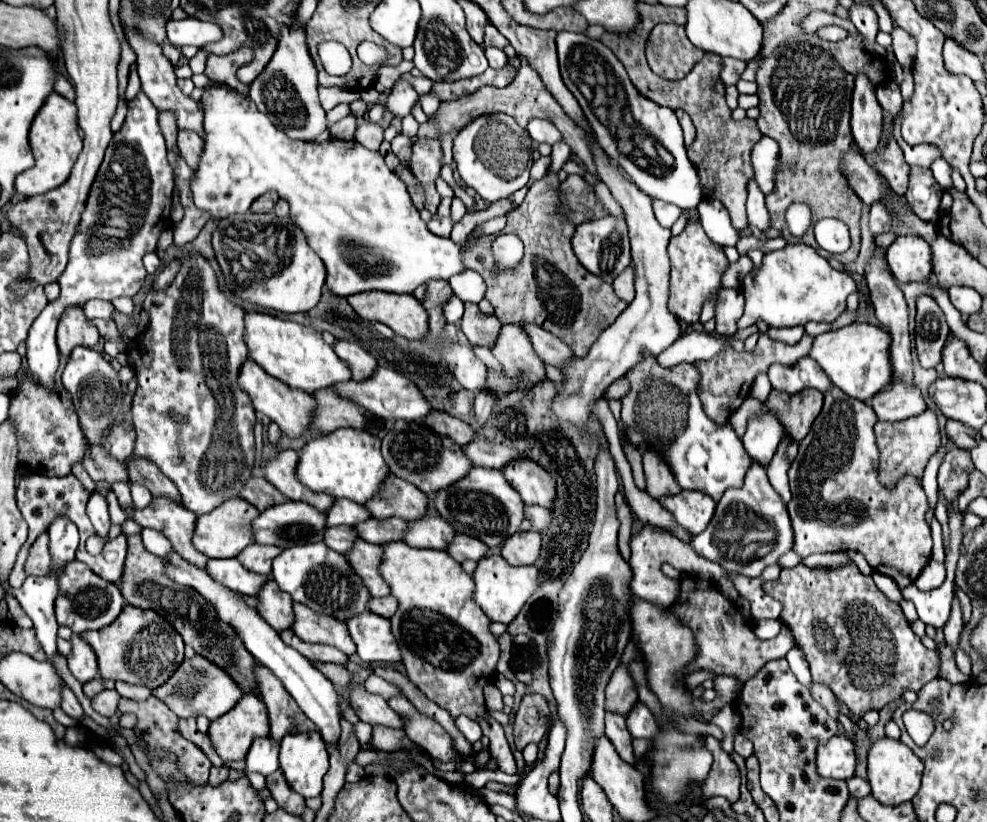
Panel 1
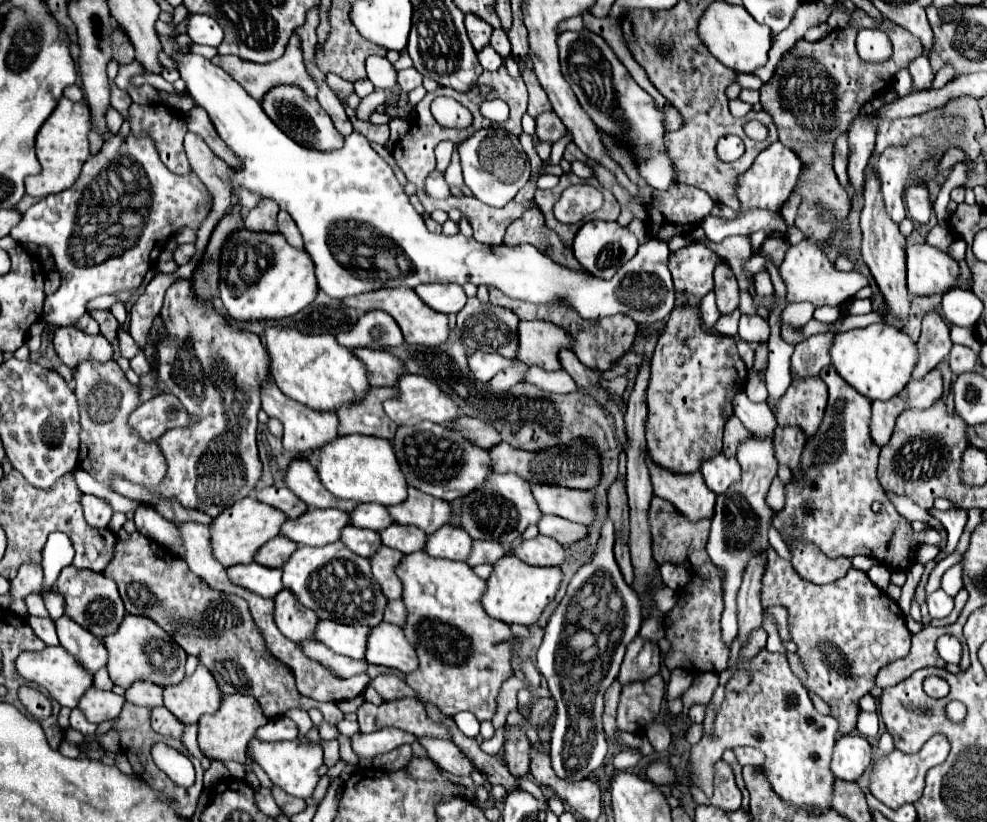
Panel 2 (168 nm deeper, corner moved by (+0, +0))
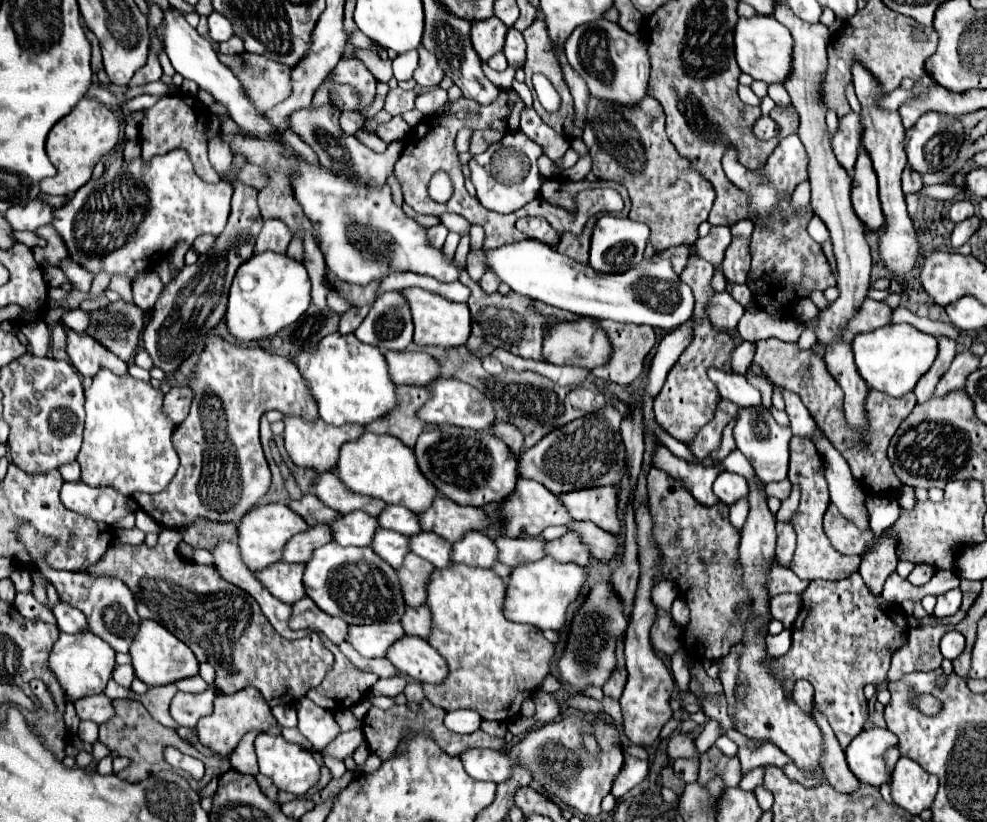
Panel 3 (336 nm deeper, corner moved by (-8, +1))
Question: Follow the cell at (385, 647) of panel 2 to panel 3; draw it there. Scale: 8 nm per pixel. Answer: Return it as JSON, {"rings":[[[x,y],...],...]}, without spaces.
{"rings":[[[404,636],[396,642],[386,658],[404,674],[422,684],[440,684],[450,672],[446,660],[426,640],[418,636]]]}

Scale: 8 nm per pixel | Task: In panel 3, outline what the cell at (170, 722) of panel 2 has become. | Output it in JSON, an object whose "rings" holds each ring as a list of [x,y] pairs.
{"rings":[[[166,684],[166,686],[150,688],[146,694],[134,694],[134,692],[130,692],[130,698],[142,702],[142,706],[146,706],[146,710],[150,712],[150,716],[156,722],[160,722],[162,726],[168,726],[168,728],[174,728],[176,730],[178,724],[174,722],[174,718],[168,712],[170,700],[174,698],[176,692],[178,692],[178,688],[174,684]]]}

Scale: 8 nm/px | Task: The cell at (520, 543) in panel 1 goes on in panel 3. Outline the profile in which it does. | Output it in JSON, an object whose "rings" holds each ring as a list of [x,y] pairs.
{"rings":[[[572,530],[558,540],[546,542],[546,554],[556,558],[558,562],[576,562],[580,566],[588,566],[590,558],[592,558],[590,550],[586,550],[586,546],[582,546],[582,540]]]}

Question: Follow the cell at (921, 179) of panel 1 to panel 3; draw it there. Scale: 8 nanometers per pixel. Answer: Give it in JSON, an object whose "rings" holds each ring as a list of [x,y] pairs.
{"rings":[[[908,164],[902,172],[902,190],[904,190],[904,194],[912,194],[912,192],[922,190],[922,176],[916,170],[910,170]]]}

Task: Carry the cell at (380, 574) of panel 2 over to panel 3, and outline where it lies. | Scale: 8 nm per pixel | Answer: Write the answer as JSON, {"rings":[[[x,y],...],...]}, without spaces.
{"rings":[[[416,554],[406,556],[404,566],[398,570],[398,578],[400,578],[404,600],[408,606],[418,608],[426,604],[426,594],[428,594],[426,586],[432,570],[434,566],[430,566],[430,562],[426,562],[424,558]]]}

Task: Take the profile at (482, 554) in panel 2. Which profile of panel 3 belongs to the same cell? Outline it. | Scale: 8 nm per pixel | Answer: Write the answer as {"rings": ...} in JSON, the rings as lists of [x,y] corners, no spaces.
{"rings":[[[498,538],[496,546],[500,550],[500,562],[512,568],[542,560],[546,556],[544,540],[540,538]]]}

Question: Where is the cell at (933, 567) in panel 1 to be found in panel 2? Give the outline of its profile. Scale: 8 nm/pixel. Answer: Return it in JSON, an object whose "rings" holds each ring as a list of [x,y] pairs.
{"rings":[[[956,563],[954,567],[950,567],[950,569],[942,575],[940,587],[942,587],[948,595],[952,595],[952,597],[962,589],[962,565],[960,565],[960,563]]]}

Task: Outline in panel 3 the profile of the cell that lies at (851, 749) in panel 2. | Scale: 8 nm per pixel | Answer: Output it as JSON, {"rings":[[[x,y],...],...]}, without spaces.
{"rings":[[[884,728],[862,730],[846,748],[850,770],[864,784],[882,786],[890,782],[890,770],[884,760],[884,752],[898,744],[898,738]]]}

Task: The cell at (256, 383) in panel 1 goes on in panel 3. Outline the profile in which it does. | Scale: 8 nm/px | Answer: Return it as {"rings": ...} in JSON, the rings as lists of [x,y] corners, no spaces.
{"rings":[[[290,416],[284,418],[284,424],[286,424],[286,430],[284,430],[286,450],[288,450],[290,458],[292,458],[292,462],[296,466],[300,466],[300,468],[316,470],[318,474],[332,472],[336,468],[336,462],[338,462],[338,454],[340,454],[342,444],[352,442],[352,440],[358,440],[366,432],[358,424],[346,424],[342,428],[336,428],[336,426],[330,426],[330,424],[322,422],[322,420],[316,420],[314,424],[310,424],[310,422],[304,422],[302,418],[290,418]]]}

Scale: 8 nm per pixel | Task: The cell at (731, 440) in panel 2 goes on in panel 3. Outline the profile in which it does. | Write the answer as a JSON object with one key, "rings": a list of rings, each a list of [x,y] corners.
{"rings":[[[730,422],[730,424],[726,426],[726,430],[722,432],[720,448],[714,450],[714,454],[708,454],[708,458],[712,458],[712,460],[724,460],[724,458],[726,458],[726,456],[736,448],[734,438],[732,438],[732,428],[734,428],[734,422]]]}

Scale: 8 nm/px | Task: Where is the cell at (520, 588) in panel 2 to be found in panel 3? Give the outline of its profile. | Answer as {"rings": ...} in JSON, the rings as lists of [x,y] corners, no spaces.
{"rings":[[[546,556],[532,564],[514,568],[506,592],[506,618],[512,622],[532,624],[540,630],[562,630],[566,624],[568,606],[582,594],[588,580],[588,570],[578,564],[560,564]]]}

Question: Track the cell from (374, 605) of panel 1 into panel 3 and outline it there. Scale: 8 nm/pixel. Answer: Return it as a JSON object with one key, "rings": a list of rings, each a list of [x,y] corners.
{"rings":[[[426,606],[406,608],[406,614],[402,618],[402,626],[404,626],[406,634],[426,640],[430,636],[430,626],[432,626],[430,608],[426,608]]]}

